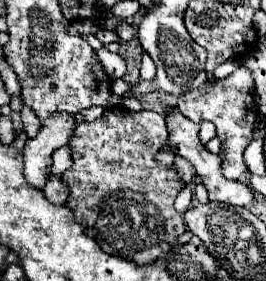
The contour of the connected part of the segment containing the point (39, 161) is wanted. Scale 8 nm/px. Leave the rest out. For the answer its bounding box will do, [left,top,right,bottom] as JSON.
[24,115,76,189]

